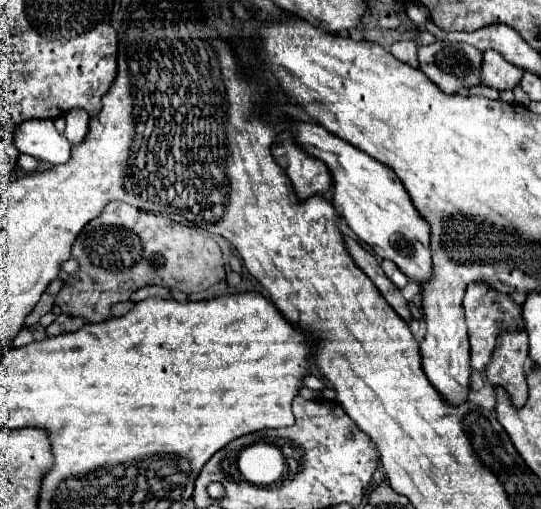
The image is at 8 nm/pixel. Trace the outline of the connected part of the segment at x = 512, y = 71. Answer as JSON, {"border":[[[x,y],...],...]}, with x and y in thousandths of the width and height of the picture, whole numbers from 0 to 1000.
{"border":[[[917,98],[895,102],[895,126],[891,126],[891,153],[906,173],[917,177],[946,177],[961,153],[969,149],[969,138],[935,122],[928,106]]]}

